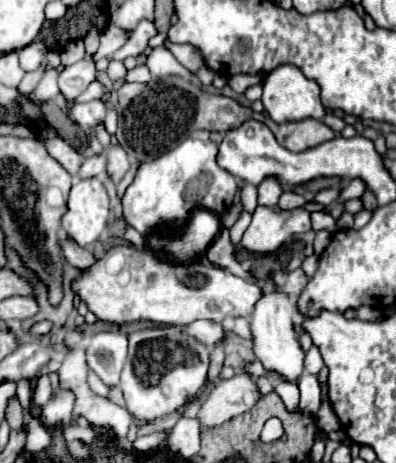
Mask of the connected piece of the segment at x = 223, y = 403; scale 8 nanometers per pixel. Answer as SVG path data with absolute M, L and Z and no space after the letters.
M246 373L234 375L232 379L222 379L210 389L204 405L198 411L200 427L220 427L232 417L250 411L258 399L258 387Z

